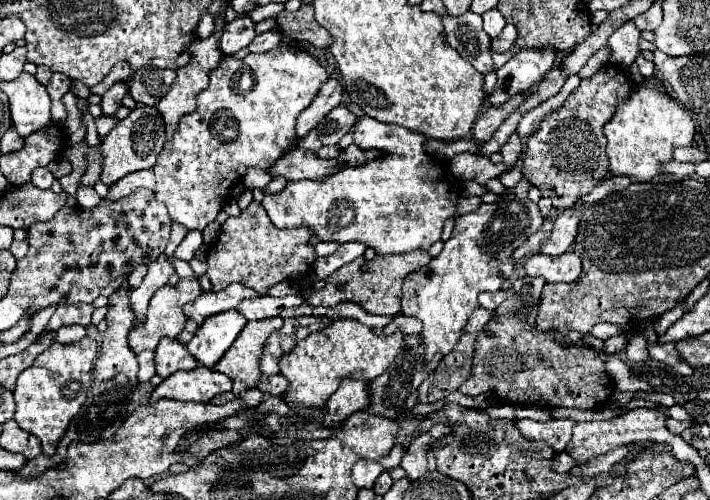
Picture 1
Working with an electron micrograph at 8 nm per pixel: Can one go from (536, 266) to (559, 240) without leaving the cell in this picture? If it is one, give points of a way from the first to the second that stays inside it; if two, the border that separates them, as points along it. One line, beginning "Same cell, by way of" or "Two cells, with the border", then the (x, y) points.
Two cells, with the border (540, 253), (547, 254), (548, 256), (560, 257), (562, 254), (568, 253), (571, 249)

